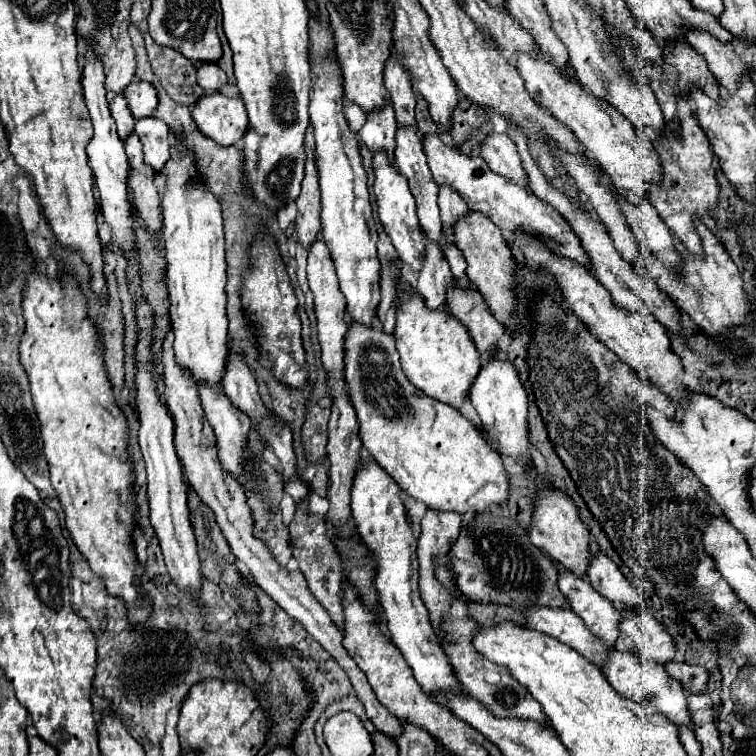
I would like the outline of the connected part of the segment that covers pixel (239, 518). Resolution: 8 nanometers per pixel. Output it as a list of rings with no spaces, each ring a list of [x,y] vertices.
[[[169,335],[163,343],[163,369],[165,369],[165,395],[167,395],[167,407],[173,415],[175,421],[175,449],[177,449],[177,457],[183,465],[185,477],[189,487],[193,487],[197,491],[197,495],[201,497],[201,501],[213,509],[215,517],[217,517],[217,525],[223,533],[223,537],[227,539],[227,543],[231,545],[237,561],[241,561],[241,565],[253,575],[255,583],[273,599],[277,601],[277,605],[281,605],[281,609],[285,609],[295,621],[299,621],[305,631],[345,669],[345,673],[349,675],[355,693],[359,697],[359,701],[365,705],[367,717],[371,719],[371,723],[375,725],[377,731],[381,731],[387,737],[399,737],[403,733],[399,719],[387,709],[383,707],[377,697],[373,695],[373,689],[365,677],[365,673],[357,667],[357,663],[345,653],[341,641],[343,641],[343,633],[337,629],[337,625],[331,621],[329,613],[323,609],[323,605],[313,597],[313,593],[309,591],[305,577],[299,569],[295,571],[287,571],[285,567],[281,567],[275,557],[271,555],[269,547],[253,535],[253,513],[247,507],[247,499],[243,489],[237,487],[237,483],[231,477],[225,477],[219,461],[217,461],[217,447],[215,447],[215,437],[213,437],[213,427],[209,425],[203,407],[201,407],[201,397],[197,387],[189,385],[189,377],[185,377],[185,371],[175,363],[175,353],[173,353],[173,337]]]

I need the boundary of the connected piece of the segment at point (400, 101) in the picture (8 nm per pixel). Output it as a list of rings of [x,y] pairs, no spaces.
[[[397,53],[385,65],[385,87],[389,91],[389,101],[393,105],[397,125],[413,127],[415,125],[415,93],[409,85],[409,73],[401,69],[401,61],[397,61]]]

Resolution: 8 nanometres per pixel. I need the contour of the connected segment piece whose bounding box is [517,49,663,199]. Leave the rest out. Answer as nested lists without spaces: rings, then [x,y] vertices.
[[[539,49],[535,59],[521,53],[521,57],[517,59],[517,71],[525,81],[525,89],[537,101],[537,105],[549,111],[551,117],[555,117],[577,135],[589,157],[599,163],[599,167],[605,171],[605,175],[611,177],[617,189],[627,189],[639,199],[645,199],[651,185],[661,185],[663,167],[657,151],[649,141],[641,141],[633,125],[629,125],[629,121],[625,121],[617,113],[617,109],[605,105],[605,101],[597,101],[597,97],[593,97],[583,85],[569,85],[569,81],[561,81],[553,65],[549,65],[549,61],[541,57]]]

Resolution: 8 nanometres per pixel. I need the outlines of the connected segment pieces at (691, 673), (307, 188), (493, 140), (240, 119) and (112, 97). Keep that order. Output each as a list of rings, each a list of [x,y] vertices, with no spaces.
[[[669,663],[667,671],[671,677],[679,679],[687,691],[691,693],[703,693],[707,679],[709,679],[709,671],[697,665],[689,665],[689,663]]]
[[[307,129],[307,135],[305,135],[305,153],[307,153],[307,163],[305,163],[303,189],[295,199],[297,203],[295,233],[299,243],[305,249],[309,249],[321,229],[321,223],[319,223],[321,199],[319,199],[319,185],[317,185],[317,163],[313,157],[313,129]]]
[[[499,133],[489,135],[481,147],[481,157],[495,173],[507,177],[511,183],[521,183],[527,179],[517,147],[509,139],[509,135],[499,135]]]
[[[221,93],[205,95],[191,111],[199,131],[223,147],[235,145],[249,127],[245,105]]]
[[[109,93],[109,109],[111,109],[111,115],[113,115],[115,123],[117,123],[119,137],[125,139],[133,131],[133,125],[135,125],[135,119],[129,113],[125,97],[117,95],[117,93]]]

